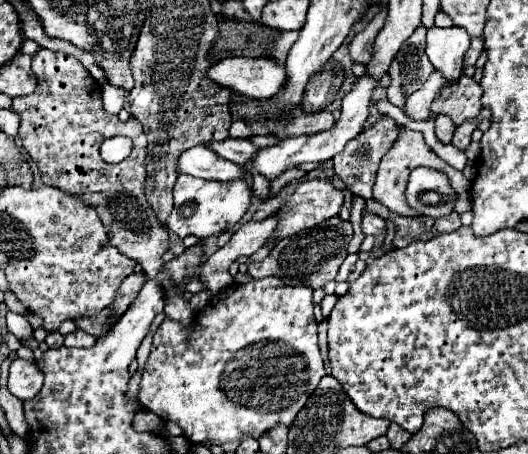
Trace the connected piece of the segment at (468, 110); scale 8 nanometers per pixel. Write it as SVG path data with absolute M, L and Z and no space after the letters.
M461 76L455 84L445 86L443 92L433 100L434 114L449 114L451 120L457 124L461 124L467 118L475 118L481 112L481 86L475 78L469 76Z

